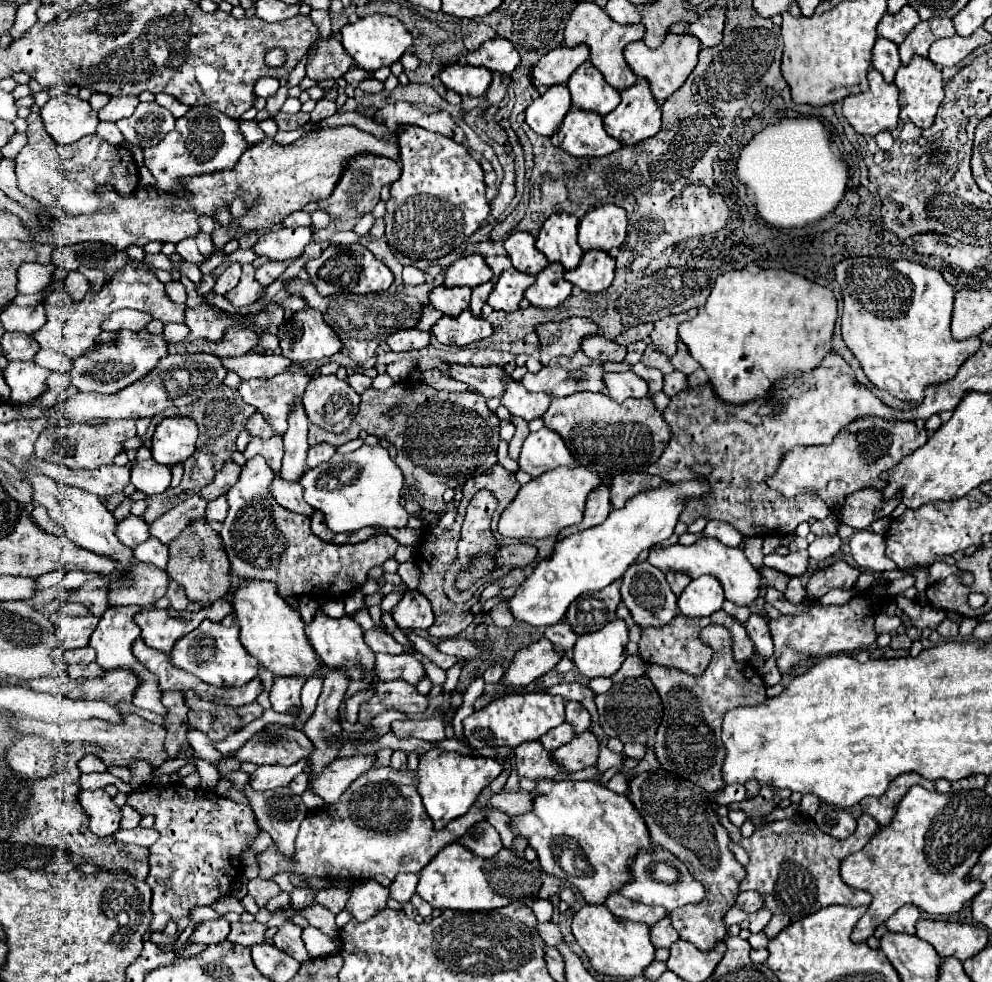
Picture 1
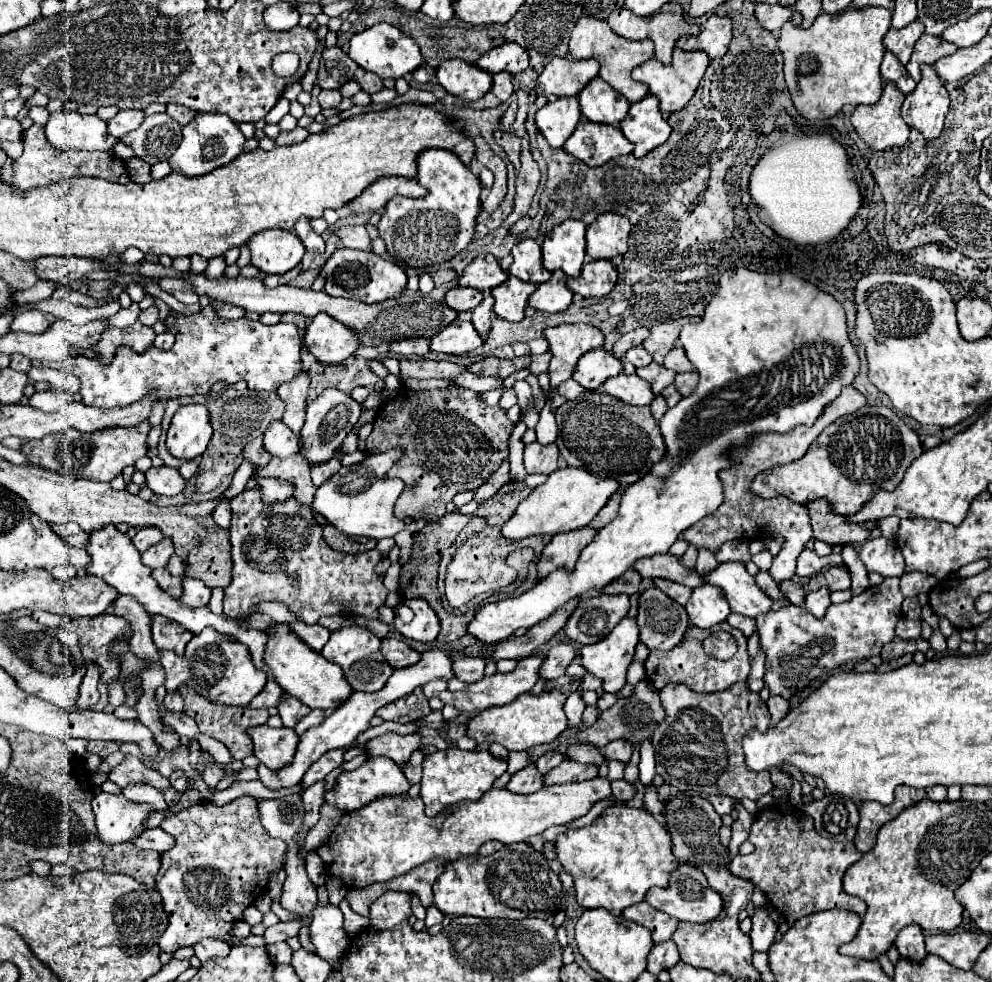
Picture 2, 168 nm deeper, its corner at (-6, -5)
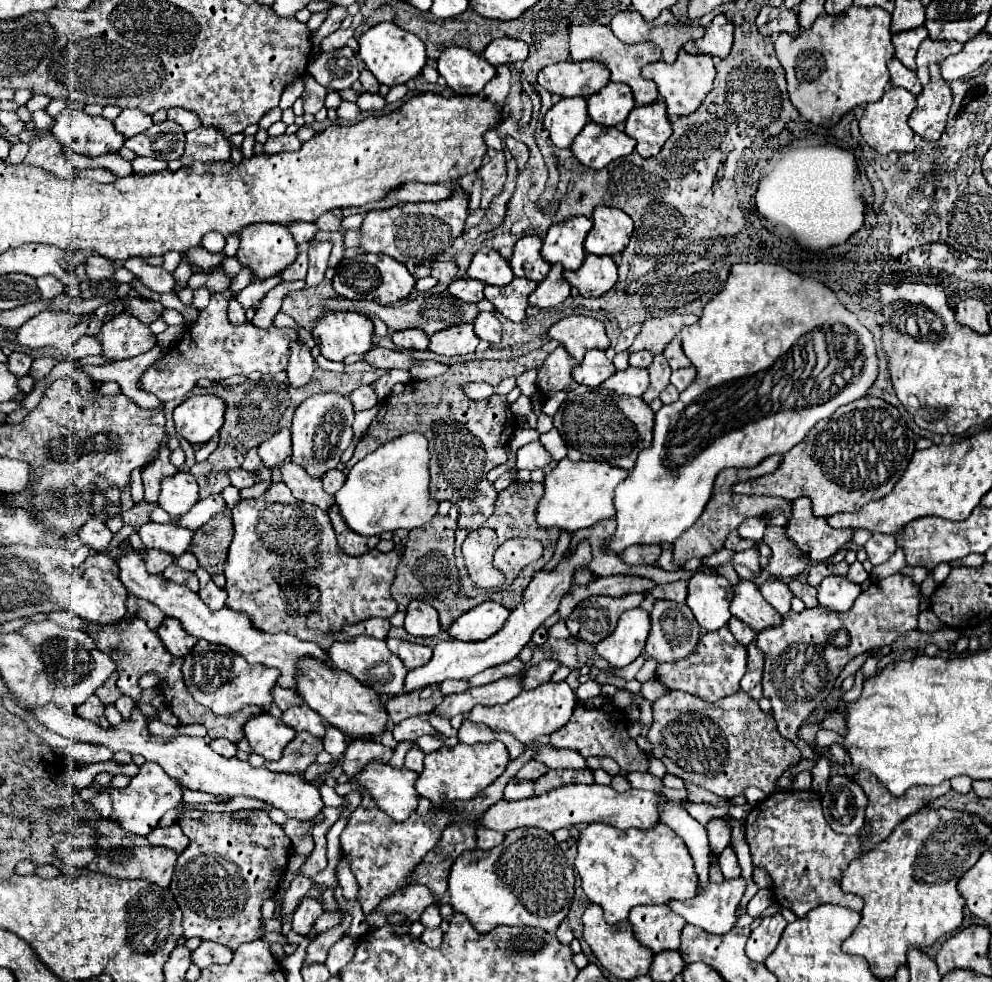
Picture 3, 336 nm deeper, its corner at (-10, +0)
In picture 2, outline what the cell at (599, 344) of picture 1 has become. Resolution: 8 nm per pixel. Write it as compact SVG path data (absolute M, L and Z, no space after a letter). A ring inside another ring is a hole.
M604 348L592 350L580 358L576 364L576 370L572 378L586 390L596 390L600 384L604 384L608 378L614 378L622 372L622 364L618 358L614 358Z

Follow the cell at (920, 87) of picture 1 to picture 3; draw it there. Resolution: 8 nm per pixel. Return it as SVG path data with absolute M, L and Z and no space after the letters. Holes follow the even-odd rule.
M928 65L930 83L918 95L918 105L910 115L910 127L926 141L936 141L946 125L948 109L952 105L952 91L942 79L938 65Z

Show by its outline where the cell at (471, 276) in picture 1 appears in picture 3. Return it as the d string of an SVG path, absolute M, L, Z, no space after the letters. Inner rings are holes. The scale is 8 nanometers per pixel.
M482 247L468 267L468 277L478 279L486 285L504 287L514 279L514 273L508 261L504 261L496 249Z

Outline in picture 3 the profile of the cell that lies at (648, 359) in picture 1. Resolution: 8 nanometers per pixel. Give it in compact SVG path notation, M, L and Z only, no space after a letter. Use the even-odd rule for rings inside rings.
M654 355L654 361L648 367L648 371L650 371L650 387L642 395L642 399L646 403L652 403L652 399L656 399L664 391L664 387L670 383L670 367L662 355Z

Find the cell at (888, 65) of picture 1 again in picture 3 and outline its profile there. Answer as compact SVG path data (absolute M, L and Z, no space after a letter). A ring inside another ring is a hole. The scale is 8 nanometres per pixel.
M892 57L892 59L888 61L888 71L890 71L890 81L892 81L892 85L904 87L904 89L908 89L908 91L914 93L914 95L918 95L918 93L922 91L922 85L920 85L916 73L910 71L908 67L904 67L896 57Z

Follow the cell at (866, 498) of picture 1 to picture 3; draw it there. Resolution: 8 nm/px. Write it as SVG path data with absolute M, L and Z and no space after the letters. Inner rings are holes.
M800 497L794 501L792 521L786 525L786 533L806 555L810 555L812 563L820 563L852 541L854 529L830 527L826 517L816 517L812 513L812 501L808 497Z

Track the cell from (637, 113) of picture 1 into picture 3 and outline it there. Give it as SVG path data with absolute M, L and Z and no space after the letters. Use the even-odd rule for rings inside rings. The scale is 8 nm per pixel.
M654 101L650 105L634 107L626 121L626 135L636 139L636 151L642 157L654 157L660 153L662 145L672 135L666 105L662 101Z

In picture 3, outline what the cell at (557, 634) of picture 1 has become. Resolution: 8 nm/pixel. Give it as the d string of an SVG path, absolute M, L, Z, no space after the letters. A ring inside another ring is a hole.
M540 661L538 665L530 667L528 673L524 673L524 689L532 689L538 687L542 683L548 683L552 673L560 667L560 663L556 661Z

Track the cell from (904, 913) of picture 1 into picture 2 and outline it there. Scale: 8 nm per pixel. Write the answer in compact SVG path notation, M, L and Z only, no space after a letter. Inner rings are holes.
M910 924L904 930L900 930L896 938L896 948L904 960L922 962L922 958L926 958L926 948L924 948L924 932L920 930L920 926Z

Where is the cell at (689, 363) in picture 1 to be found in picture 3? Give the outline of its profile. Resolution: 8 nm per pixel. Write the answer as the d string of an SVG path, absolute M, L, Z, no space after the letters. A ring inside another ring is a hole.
M676 337L676 339L670 341L670 345L664 349L664 357L666 357L666 361L668 361L668 365L670 365L672 369L680 369L680 367L692 365L692 363L688 361L688 357L684 355L684 351L682 351L682 341L680 341L680 337Z

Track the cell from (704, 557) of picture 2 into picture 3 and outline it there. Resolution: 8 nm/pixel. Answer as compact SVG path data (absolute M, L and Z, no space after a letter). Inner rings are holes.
M702 567L688 581L686 605L692 609L698 625L704 631L716 631L728 625L732 613L728 609L732 585L714 567Z

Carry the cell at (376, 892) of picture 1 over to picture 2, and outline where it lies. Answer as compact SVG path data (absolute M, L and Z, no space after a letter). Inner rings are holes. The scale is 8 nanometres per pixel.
M386 892L371 904L368 917L371 927L385 930L410 918L410 914L410 894Z

